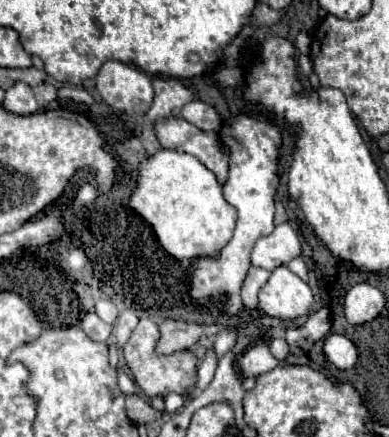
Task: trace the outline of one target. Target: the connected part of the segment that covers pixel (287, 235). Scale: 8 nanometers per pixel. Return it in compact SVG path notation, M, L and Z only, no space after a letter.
M283 223L277 225L269 235L257 239L251 253L251 263L255 267L273 271L273 267L279 267L281 263L287 265L291 259L299 255L301 255L299 237L291 223Z

